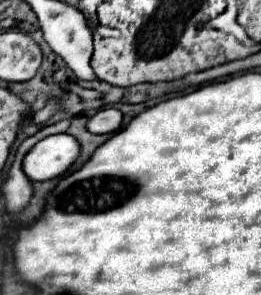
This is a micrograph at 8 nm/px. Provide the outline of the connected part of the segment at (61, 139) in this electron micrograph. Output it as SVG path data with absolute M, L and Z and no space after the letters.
M56 134L40 140L24 156L22 170L30 180L52 180L64 174L78 158L80 146L70 134Z

